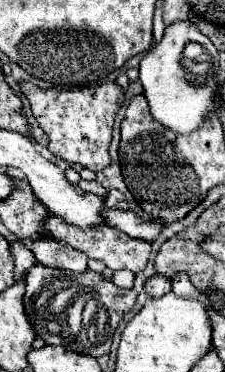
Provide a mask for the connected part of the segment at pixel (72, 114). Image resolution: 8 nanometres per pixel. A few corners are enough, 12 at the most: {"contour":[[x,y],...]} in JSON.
{"contour":[[22,81],[48,151],[98,173],[125,93]]}

